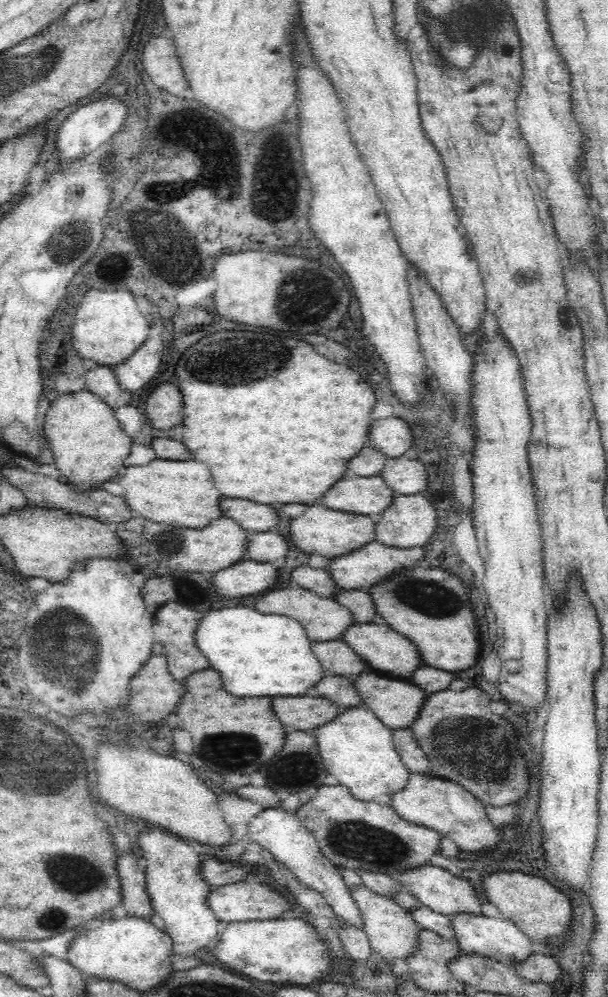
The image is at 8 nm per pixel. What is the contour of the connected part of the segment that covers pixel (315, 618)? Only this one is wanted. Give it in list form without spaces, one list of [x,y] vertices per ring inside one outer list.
[[[289,585],[270,592],[266,591],[260,596],[262,598],[258,598],[254,602],[254,608],[258,612],[289,616],[289,618],[296,620],[302,625],[302,630],[306,631],[306,635],[311,641],[338,640],[342,638],[344,630],[350,624],[355,623],[352,613],[346,607],[338,604],[332,597],[321,597],[302,587],[294,588]]]

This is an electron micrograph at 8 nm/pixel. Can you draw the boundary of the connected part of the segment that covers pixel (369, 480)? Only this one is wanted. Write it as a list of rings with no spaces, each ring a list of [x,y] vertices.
[[[379,475],[344,478],[322,496],[322,502],[335,511],[380,515],[388,508],[394,495],[395,492]]]

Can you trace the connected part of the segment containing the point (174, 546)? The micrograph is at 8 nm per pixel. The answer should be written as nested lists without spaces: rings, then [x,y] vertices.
[[[138,514],[130,520],[111,525],[116,537],[122,541],[127,561],[123,571],[126,574],[157,577],[177,572],[199,572],[213,574],[243,560],[246,548],[246,532],[236,520],[220,517],[210,520],[206,528],[186,528],[168,523],[156,523]]]

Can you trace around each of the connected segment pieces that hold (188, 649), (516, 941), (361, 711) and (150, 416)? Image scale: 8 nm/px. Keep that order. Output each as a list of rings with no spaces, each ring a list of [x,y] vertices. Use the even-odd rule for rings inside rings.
[[[164,603],[154,612],[153,632],[156,633],[158,644],[161,644],[166,657],[166,668],[174,680],[182,681],[192,672],[208,668],[208,659],[200,653],[194,641],[194,630],[202,619],[203,612],[180,605],[180,603]]]
[[[458,912],[448,917],[454,927],[454,940],[458,943],[460,950],[468,955],[486,956],[506,965],[512,965],[514,962],[524,961],[533,951],[536,951],[530,937],[525,935],[511,920],[469,912]]]
[[[344,708],[330,722],[325,722],[311,732],[326,771],[336,783],[348,787],[354,798],[381,801],[383,797],[406,786],[410,770],[394,751],[392,729],[382,724],[369,708]]]
[[[159,384],[147,396],[144,416],[156,430],[169,430],[184,418],[182,394],[174,384]]]

